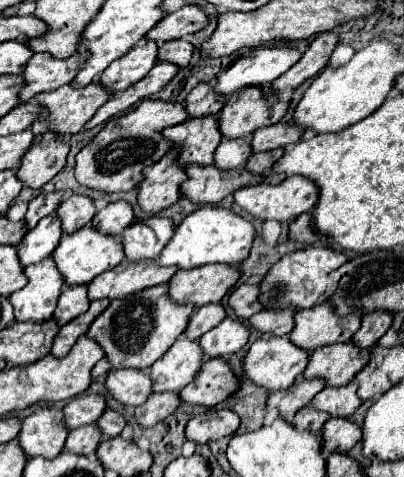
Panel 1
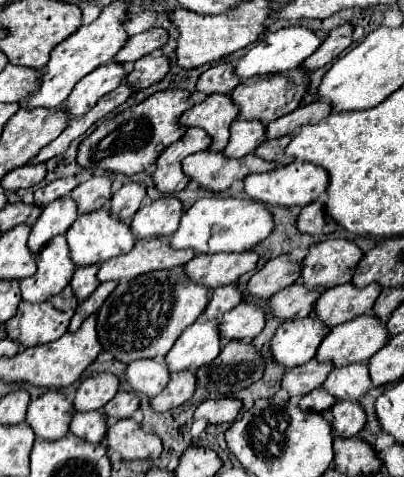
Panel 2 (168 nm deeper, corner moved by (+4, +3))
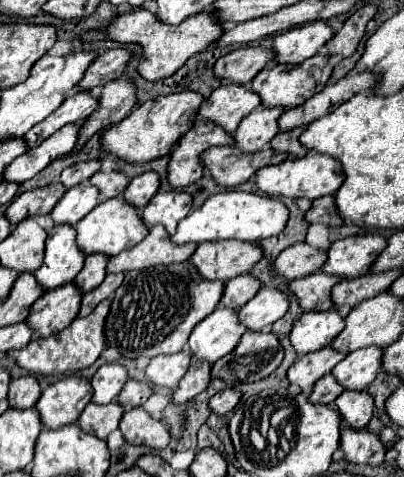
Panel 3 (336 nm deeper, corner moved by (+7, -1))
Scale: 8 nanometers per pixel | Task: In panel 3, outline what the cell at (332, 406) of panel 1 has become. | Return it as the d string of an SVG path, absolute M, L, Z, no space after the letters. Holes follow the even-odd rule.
M357 349L349 353L337 367L333 367L333 377L347 391L365 391L369 383L377 377L381 363L381 349Z

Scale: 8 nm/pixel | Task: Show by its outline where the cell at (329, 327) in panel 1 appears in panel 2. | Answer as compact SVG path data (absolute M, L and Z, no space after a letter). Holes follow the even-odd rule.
M352 283L336 285L334 289L326 289L314 305L314 313L328 325L340 325L350 321L362 313L368 313L374 301L380 295L380 285L368 285L364 289L356 289Z

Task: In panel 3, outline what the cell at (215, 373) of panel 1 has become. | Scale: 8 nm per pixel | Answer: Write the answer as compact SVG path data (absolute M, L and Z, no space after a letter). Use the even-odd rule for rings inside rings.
M247 331L229 355L213 363L211 377L225 381L229 387L239 387L269 377L281 359L283 349L273 333Z

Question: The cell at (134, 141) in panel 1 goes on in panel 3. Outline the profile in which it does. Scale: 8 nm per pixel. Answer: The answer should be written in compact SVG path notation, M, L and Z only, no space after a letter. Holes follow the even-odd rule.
M179 91L173 95L157 97L143 105L137 105L129 117L125 117L121 123L111 125L101 133L101 139L99 139L101 151L119 157L125 163L139 163L139 165L169 155L171 145L191 129L193 113L197 113L201 101L203 97L199 93Z

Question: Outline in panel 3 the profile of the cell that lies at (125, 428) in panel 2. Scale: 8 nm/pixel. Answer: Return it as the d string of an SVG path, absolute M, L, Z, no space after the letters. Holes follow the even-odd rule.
M141 407L123 413L119 431L127 443L147 445L153 451L161 451L169 443L169 431L161 425L161 421L151 419Z

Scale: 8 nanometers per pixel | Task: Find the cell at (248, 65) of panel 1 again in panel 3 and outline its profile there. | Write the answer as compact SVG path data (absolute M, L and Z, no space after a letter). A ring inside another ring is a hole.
M325 21L289 29L273 39L273 59L269 65L297 65L317 55L333 37L333 29Z

